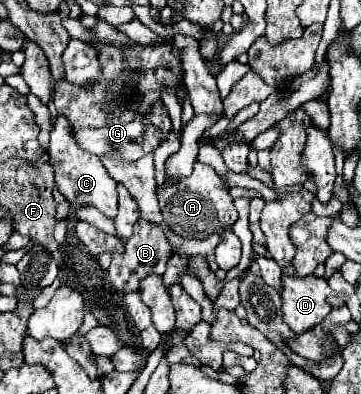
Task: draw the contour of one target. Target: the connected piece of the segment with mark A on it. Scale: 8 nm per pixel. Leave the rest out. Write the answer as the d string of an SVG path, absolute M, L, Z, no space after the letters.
M195 162L193 174L189 178L181 178L177 182L165 180L165 184L157 190L157 200L165 224L185 238L201 240L211 234L219 234L225 226L233 226L237 220L233 198L229 196L215 170L203 162Z

